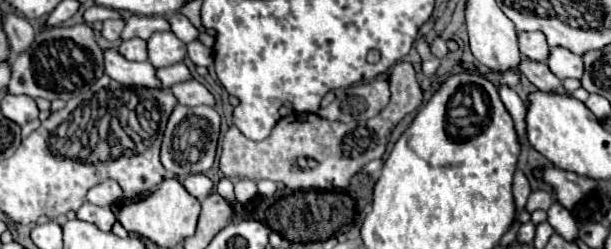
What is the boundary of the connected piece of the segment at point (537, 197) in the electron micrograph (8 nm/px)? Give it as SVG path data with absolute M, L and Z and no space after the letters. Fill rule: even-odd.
M535 190L531 196L529 196L529 200L527 200L527 210L529 212L533 212L533 210L539 210L539 208L543 208L543 210L547 210L551 204L555 202L555 194L553 192L545 192L545 190Z

